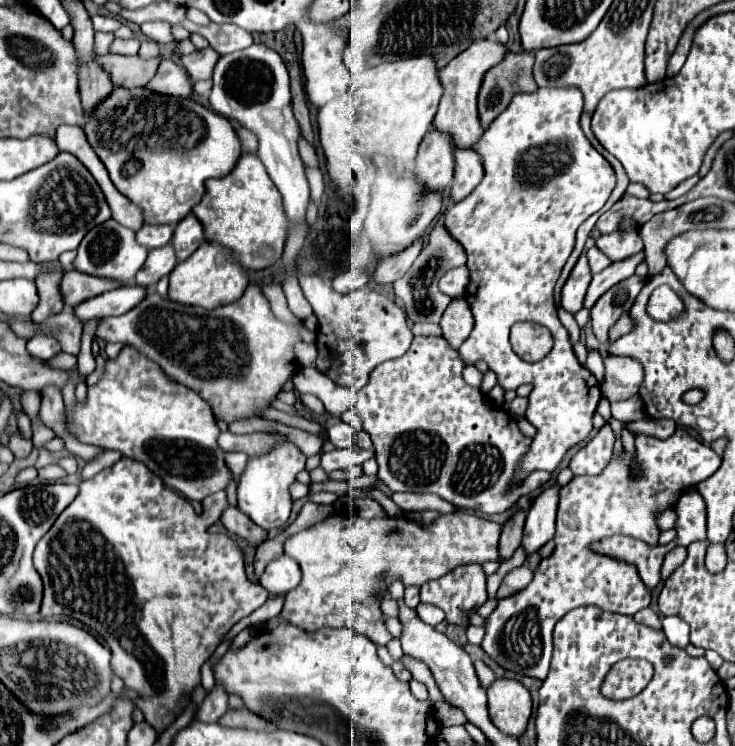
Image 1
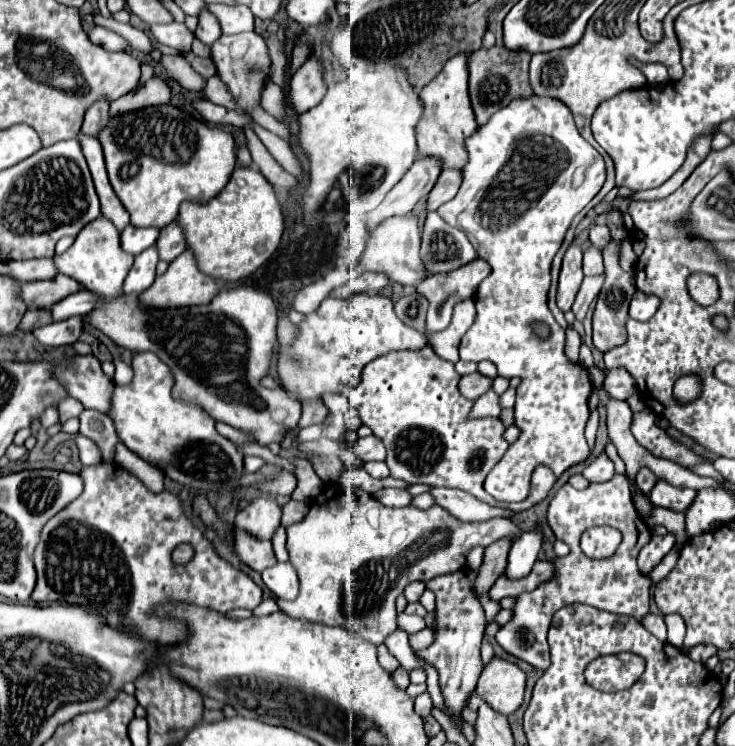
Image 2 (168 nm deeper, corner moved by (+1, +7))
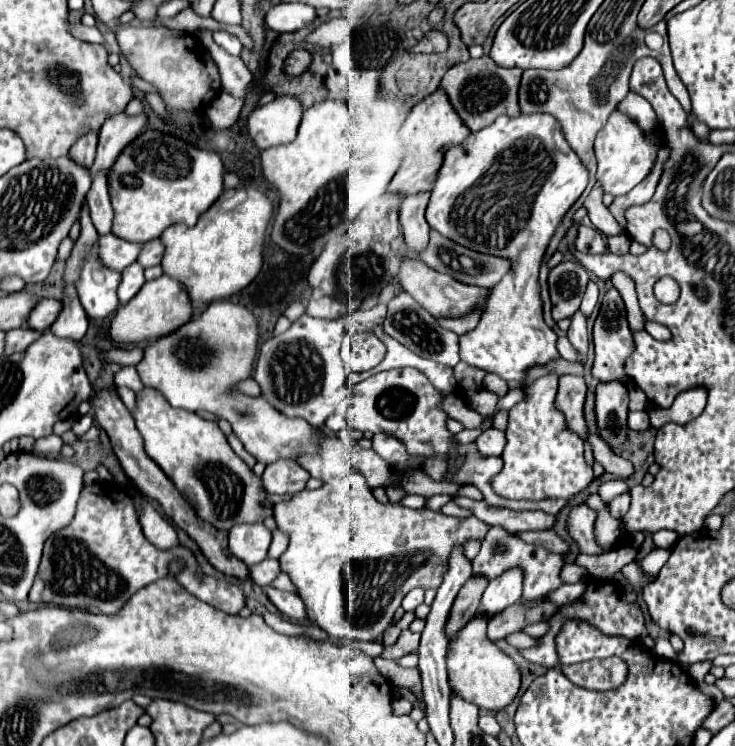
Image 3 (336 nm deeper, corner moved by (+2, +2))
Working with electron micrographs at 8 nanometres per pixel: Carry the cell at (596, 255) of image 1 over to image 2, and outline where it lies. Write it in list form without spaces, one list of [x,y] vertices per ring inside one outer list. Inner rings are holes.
[[[596,246],[584,248],[584,276],[600,276],[604,274],[602,252]]]

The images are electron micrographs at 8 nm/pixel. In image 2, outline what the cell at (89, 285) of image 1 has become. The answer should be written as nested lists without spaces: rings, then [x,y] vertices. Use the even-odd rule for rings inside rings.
[[[58,274],[52,280],[38,280],[38,282],[22,282],[20,298],[28,308],[50,308],[52,304],[60,302],[62,298],[70,296],[72,292],[80,290],[82,286],[72,280],[70,276]]]

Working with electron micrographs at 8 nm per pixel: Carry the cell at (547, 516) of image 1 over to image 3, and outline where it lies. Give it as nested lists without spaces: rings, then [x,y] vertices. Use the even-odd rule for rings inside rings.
[[[509,569],[507,573],[499,575],[495,581],[489,583],[489,587],[483,593],[479,609],[491,617],[503,611],[505,607],[517,603],[521,593],[523,593],[523,569]]]

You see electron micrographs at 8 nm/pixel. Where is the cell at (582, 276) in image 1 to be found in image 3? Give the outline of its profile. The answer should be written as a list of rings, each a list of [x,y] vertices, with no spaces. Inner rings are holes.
[[[563,261],[549,273],[549,293],[553,301],[553,319],[565,319],[571,317],[579,305],[581,297],[585,293],[589,275],[577,261]]]

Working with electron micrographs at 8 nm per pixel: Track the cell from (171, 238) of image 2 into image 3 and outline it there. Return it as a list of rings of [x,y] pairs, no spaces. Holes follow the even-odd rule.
[[[153,239],[149,243],[143,245],[141,249],[141,255],[139,255],[139,263],[143,267],[153,267],[153,265],[159,265],[161,259],[163,259],[163,253],[165,253],[165,245],[161,239]]]

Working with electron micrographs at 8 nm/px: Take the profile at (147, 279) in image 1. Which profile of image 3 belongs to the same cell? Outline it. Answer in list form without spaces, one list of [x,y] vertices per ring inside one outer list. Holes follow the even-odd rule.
[[[137,261],[123,269],[123,279],[121,279],[121,285],[119,285],[119,289],[117,289],[117,295],[119,295],[119,303],[121,303],[121,305],[129,303],[129,301],[139,293],[139,289],[145,285],[145,275],[143,275],[143,271],[145,271],[145,269],[139,267]]]

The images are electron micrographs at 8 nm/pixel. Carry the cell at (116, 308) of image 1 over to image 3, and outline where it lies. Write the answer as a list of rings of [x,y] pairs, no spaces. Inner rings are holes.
[[[43,299],[31,311],[31,317],[29,317],[27,325],[31,329],[37,329],[37,331],[47,331],[55,323],[59,313],[61,313],[61,301],[57,301],[57,299]]]

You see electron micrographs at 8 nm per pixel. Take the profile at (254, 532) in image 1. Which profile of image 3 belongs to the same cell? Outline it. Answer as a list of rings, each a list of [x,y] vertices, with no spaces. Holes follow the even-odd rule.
[[[263,559],[259,565],[253,565],[249,567],[249,577],[253,583],[261,585],[261,587],[267,587],[273,583],[273,579],[279,575],[279,561],[277,559]]]

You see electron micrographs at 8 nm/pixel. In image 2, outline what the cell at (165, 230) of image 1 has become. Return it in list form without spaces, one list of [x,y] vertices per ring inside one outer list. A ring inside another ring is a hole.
[[[126,226],[120,232],[120,246],[124,248],[124,252],[136,256],[136,254],[144,252],[146,248],[154,246],[156,240],[158,240],[158,234],[160,234],[158,228],[132,228],[132,226]]]

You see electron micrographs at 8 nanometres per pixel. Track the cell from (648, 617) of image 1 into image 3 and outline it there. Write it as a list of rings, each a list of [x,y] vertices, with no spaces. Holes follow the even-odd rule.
[[[657,637],[657,639],[655,639],[655,653],[657,653],[659,657],[665,657],[665,659],[671,659],[671,661],[675,661],[675,649],[671,647],[669,639]]]

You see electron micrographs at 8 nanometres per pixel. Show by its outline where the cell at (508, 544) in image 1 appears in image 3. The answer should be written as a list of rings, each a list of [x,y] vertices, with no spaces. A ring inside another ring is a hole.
[[[471,577],[459,591],[449,621],[447,621],[447,637],[453,637],[459,629],[463,629],[469,619],[475,617],[479,609],[479,597],[483,597],[483,589],[489,585],[489,581],[483,581],[483,577]]]

